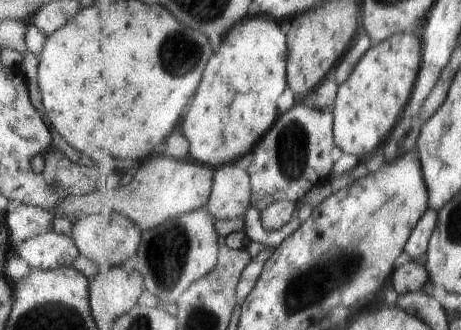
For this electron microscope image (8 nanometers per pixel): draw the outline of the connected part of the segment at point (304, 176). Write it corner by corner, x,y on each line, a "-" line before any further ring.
309,101
292,107
246,163
253,185
252,206
264,211
278,201
301,204
312,188
332,179
332,171
344,154
335,137
335,111
318,109

